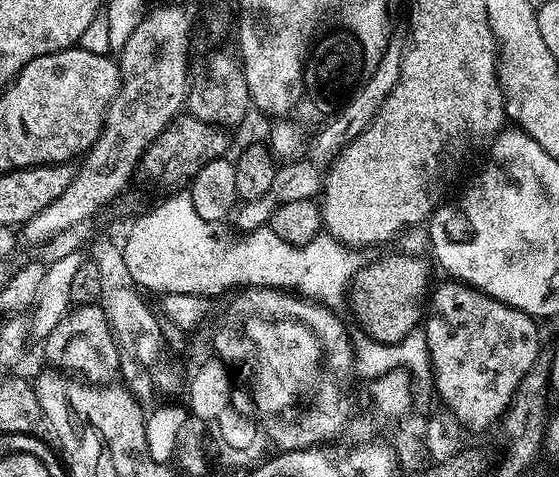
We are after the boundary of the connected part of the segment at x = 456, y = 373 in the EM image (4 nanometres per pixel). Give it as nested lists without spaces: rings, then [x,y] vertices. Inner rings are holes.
[[[454,280],[443,282],[445,283],[439,285],[434,292],[432,289],[428,297],[429,317],[423,325],[429,351],[431,384],[437,387],[437,392],[441,395],[442,402],[440,403],[458,420],[462,429],[485,428],[493,423],[496,425],[509,407],[524,376],[532,370],[533,364],[537,361],[538,321],[532,316],[491,298],[486,292],[480,292],[478,288],[473,288],[470,284]]]

